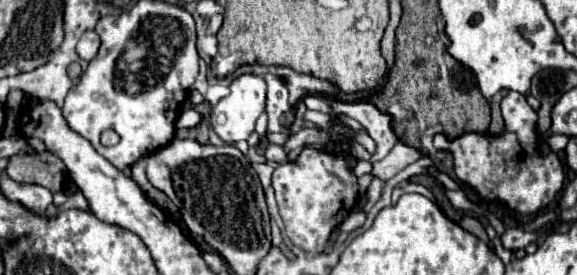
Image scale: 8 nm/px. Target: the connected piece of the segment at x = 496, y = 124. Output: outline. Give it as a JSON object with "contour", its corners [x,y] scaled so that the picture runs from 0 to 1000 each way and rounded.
{"contour":[[[868,327],[851,356],[851,458],[847,458],[851,487],[865,487],[872,473],[872,429],[868,429],[868,407],[865,407],[865,371],[872,364],[872,349],[879,335],[882,327]]]}

